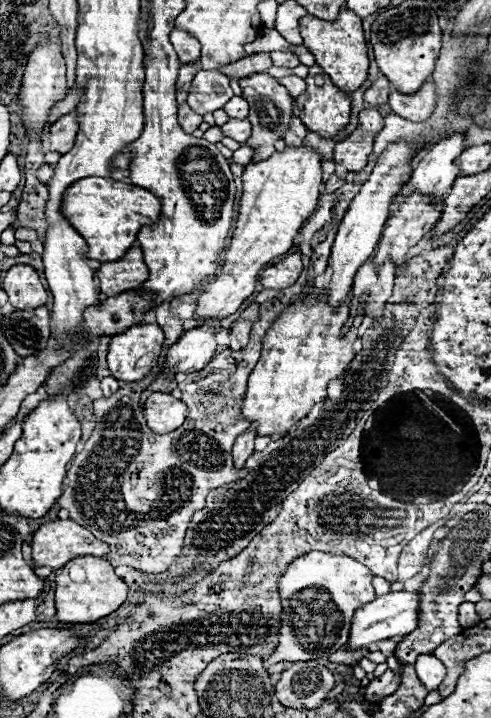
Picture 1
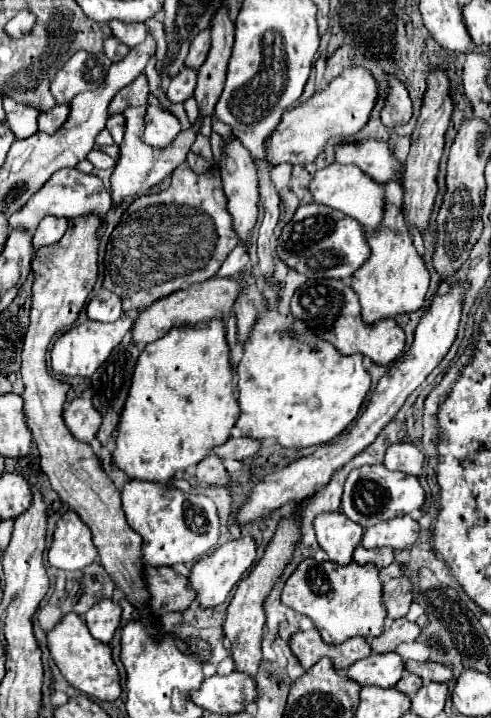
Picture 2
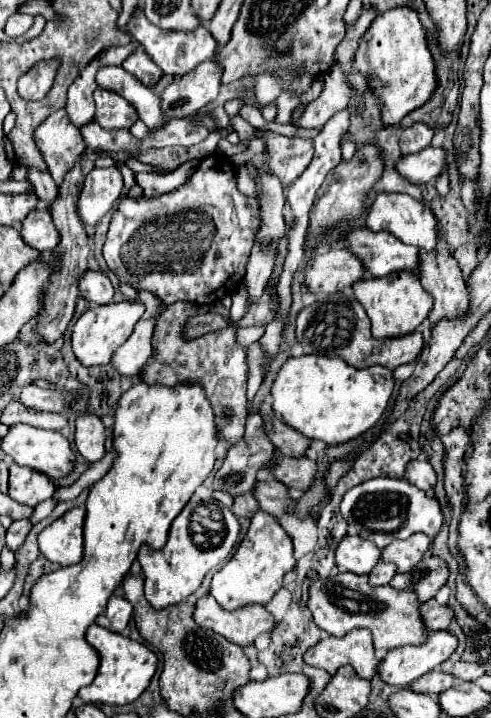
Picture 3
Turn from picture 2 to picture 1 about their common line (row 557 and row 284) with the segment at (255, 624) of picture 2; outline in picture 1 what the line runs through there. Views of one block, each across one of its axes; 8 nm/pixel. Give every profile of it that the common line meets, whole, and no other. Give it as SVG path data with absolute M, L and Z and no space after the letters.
M296 250L294 254L290 254L288 258L280 260L278 264L266 268L262 274L260 274L260 282L264 288L274 288L274 290L284 290L288 286L292 286L300 272L302 272L304 264L302 264L302 254L300 250Z

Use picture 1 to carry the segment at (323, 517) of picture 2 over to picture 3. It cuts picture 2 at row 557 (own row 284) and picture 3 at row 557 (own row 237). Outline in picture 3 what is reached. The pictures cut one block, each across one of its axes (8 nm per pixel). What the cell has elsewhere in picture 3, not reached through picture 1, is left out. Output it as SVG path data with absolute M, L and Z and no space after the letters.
M346 536L336 548L336 564L340 570L354 574L368 574L380 560L380 550L374 542L358 536Z

